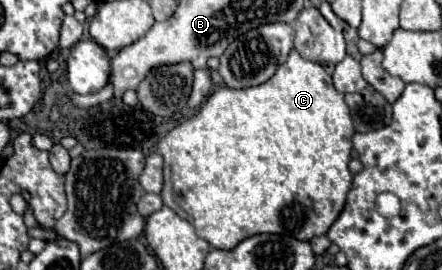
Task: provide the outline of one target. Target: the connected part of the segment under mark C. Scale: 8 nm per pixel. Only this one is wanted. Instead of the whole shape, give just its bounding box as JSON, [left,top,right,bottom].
[156,50,354,250]

